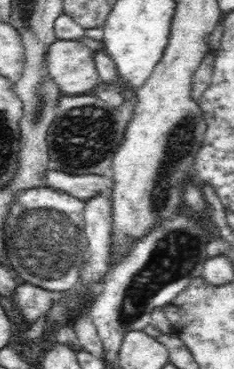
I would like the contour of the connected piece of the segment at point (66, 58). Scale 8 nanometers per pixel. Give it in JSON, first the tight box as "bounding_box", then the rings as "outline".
{"bounding_box":[45,40,100,96],"outline":[[[59,40],[47,48],[45,62],[49,79],[63,96],[90,94],[100,83],[93,50],[83,42]]]}

